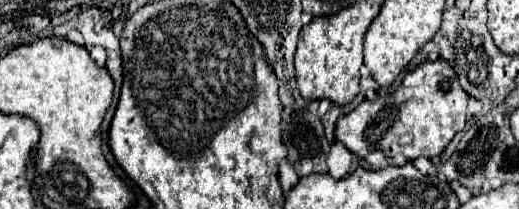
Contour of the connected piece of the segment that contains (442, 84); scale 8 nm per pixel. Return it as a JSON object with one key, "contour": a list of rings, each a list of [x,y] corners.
{"contour":[[[425,61],[405,75],[395,93],[377,97],[375,101],[363,101],[357,109],[343,115],[337,121],[335,137],[357,157],[365,157],[367,153],[379,149],[387,157],[403,153],[409,161],[415,161],[421,155],[433,159],[445,151],[455,133],[465,129],[467,101],[469,95],[457,83],[447,61]]]}

